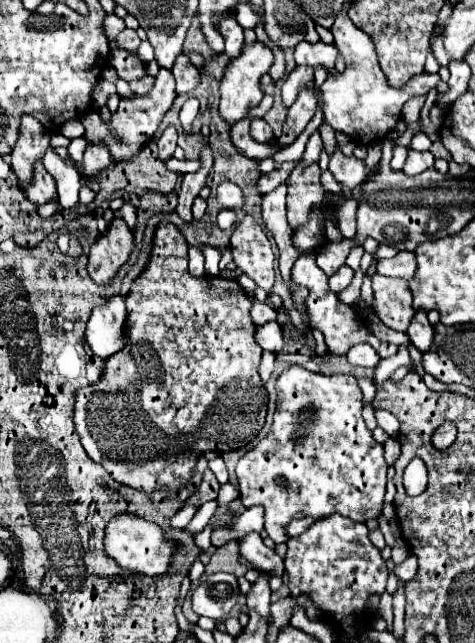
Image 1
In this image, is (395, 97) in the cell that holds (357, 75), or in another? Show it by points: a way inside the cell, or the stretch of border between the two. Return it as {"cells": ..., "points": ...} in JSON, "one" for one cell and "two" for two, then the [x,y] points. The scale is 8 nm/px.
{"cells":"one","points":[[376,89]]}

